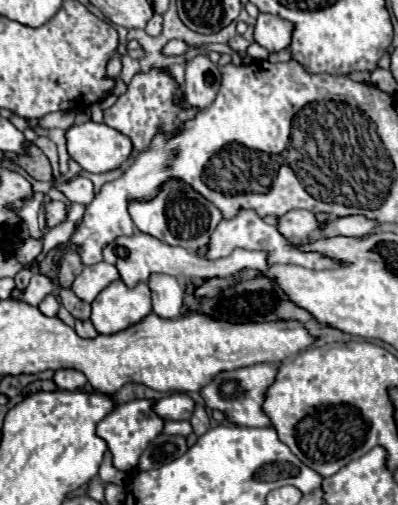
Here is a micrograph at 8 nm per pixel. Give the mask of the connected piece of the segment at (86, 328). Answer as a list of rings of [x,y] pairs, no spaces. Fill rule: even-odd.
[[[76,321],[76,327],[74,327],[74,331],[80,335],[80,337],[84,337],[84,339],[94,339],[94,337],[98,337],[98,331],[94,329],[94,325],[90,323],[90,321]]]

